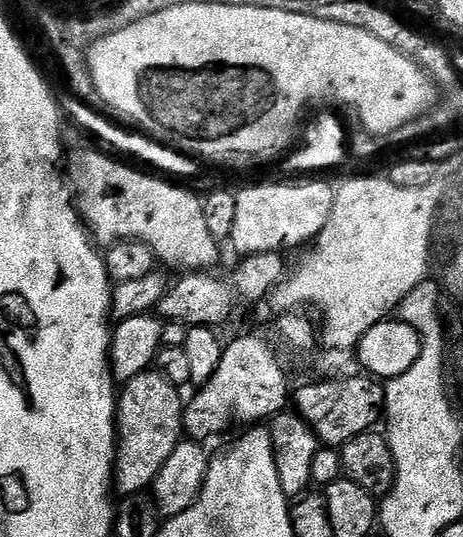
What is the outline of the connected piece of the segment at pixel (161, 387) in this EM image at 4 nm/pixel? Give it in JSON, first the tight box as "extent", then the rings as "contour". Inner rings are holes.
{"extent":[113,370,185,498],"contour":[[[148,370],[137,374],[137,378],[126,381],[122,385],[121,391],[117,396],[117,455],[115,457],[115,479],[113,488],[116,493],[120,492],[120,497],[126,498],[129,496],[137,496],[146,493],[152,487],[157,478],[157,474],[161,474],[161,466],[165,466],[165,462],[169,462],[169,457],[172,456],[173,450],[177,450],[177,446],[185,439],[183,430],[183,410],[185,407],[185,396],[182,396],[180,385],[169,382],[169,378],[165,378],[165,374],[158,370]]]}

